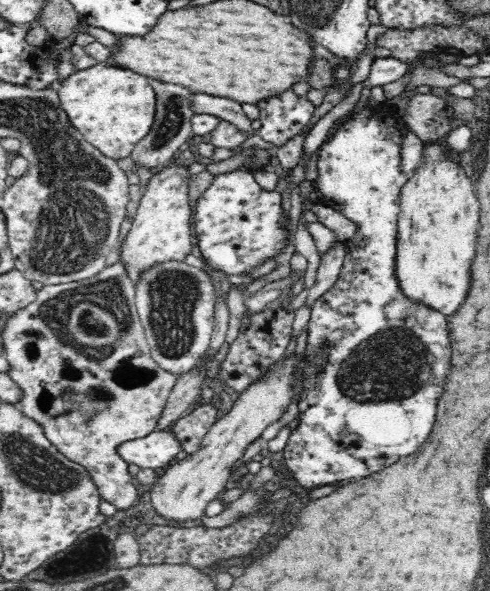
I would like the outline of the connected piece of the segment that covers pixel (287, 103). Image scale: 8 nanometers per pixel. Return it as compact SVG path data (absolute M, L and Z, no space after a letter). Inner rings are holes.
M292 92L263 100L257 105L261 112L258 134L274 144L286 144L314 116L314 107L308 103L308 99L300 99Z

